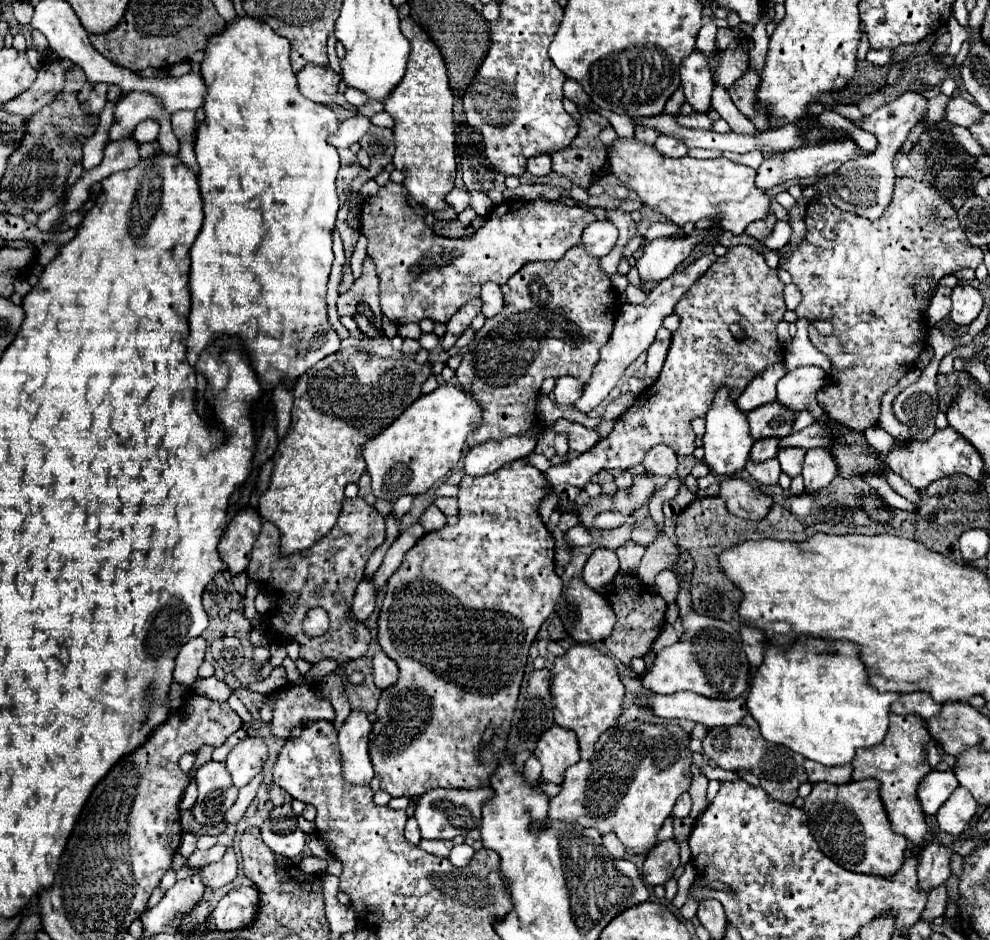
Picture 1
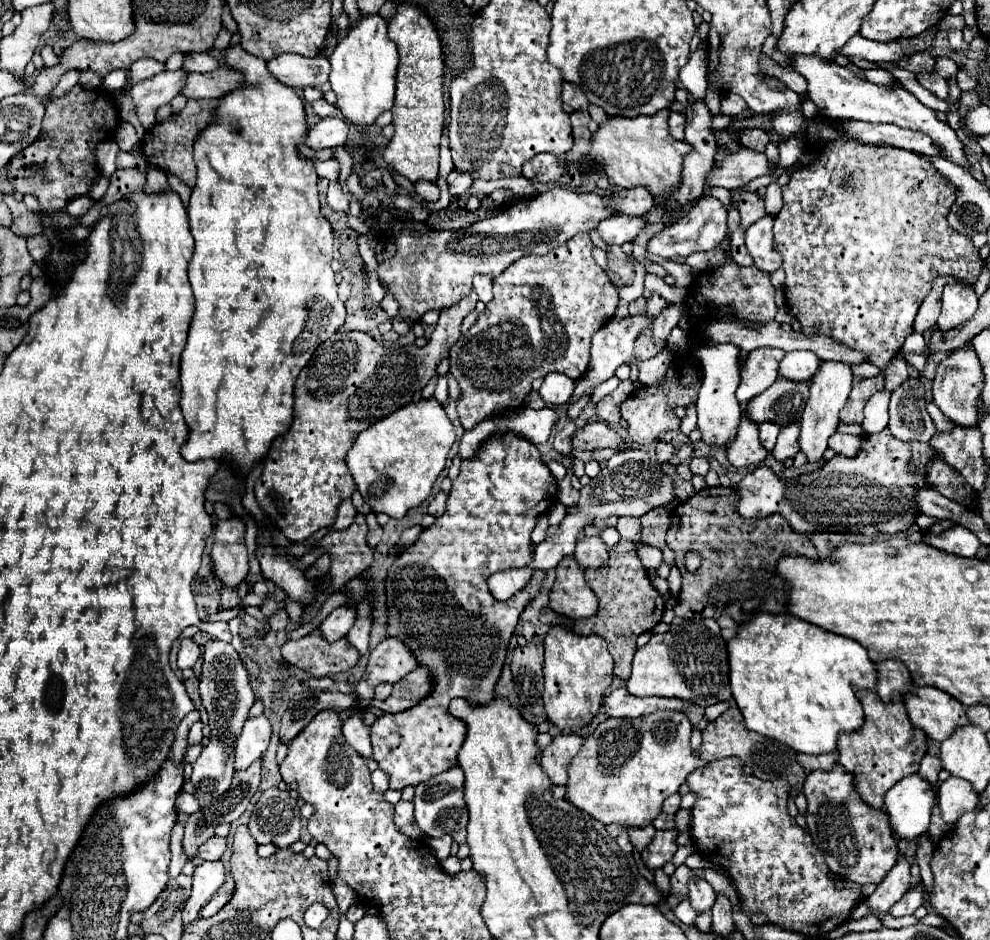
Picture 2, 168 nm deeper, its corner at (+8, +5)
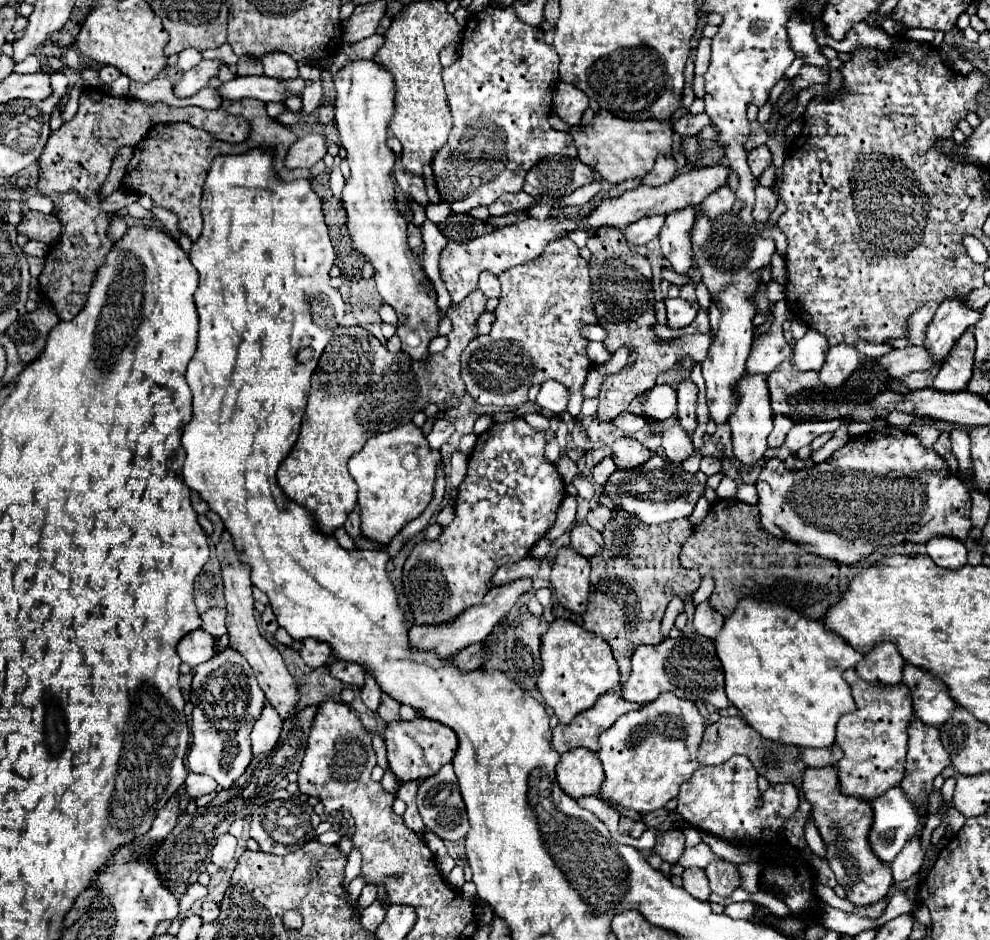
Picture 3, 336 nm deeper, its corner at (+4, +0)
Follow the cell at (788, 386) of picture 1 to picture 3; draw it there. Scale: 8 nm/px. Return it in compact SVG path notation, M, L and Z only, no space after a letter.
M808 328L804 338L796 340L792 364L798 370L820 370L828 348L830 348L828 340L820 332L816 332L814 328Z

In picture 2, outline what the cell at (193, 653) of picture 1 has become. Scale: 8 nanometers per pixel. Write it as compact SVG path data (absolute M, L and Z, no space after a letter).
M184 639L180 645L180 651L178 651L178 669L184 671L188 667L194 667L198 657L200 657L200 649L194 643L194 639Z

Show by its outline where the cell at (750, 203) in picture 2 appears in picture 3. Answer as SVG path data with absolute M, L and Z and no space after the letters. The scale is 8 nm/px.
M758 186L756 188L756 204L754 204L754 220L756 222L766 222L768 216L774 212L776 208L776 194L772 192L772 188L764 188Z

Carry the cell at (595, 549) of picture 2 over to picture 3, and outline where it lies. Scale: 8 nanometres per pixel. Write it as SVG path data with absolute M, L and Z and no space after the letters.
M574 524L574 528L570 530L570 538L572 548L586 558L594 556L602 546L602 534L594 530L590 524Z

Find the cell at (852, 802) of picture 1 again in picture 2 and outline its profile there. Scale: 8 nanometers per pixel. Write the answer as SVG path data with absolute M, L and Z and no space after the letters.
M836 765L832 771L812 771L804 781L804 795L808 801L806 825L824 855L830 871L842 879L858 885L880 883L898 861L896 837L884 811L868 807L856 787L854 775Z

